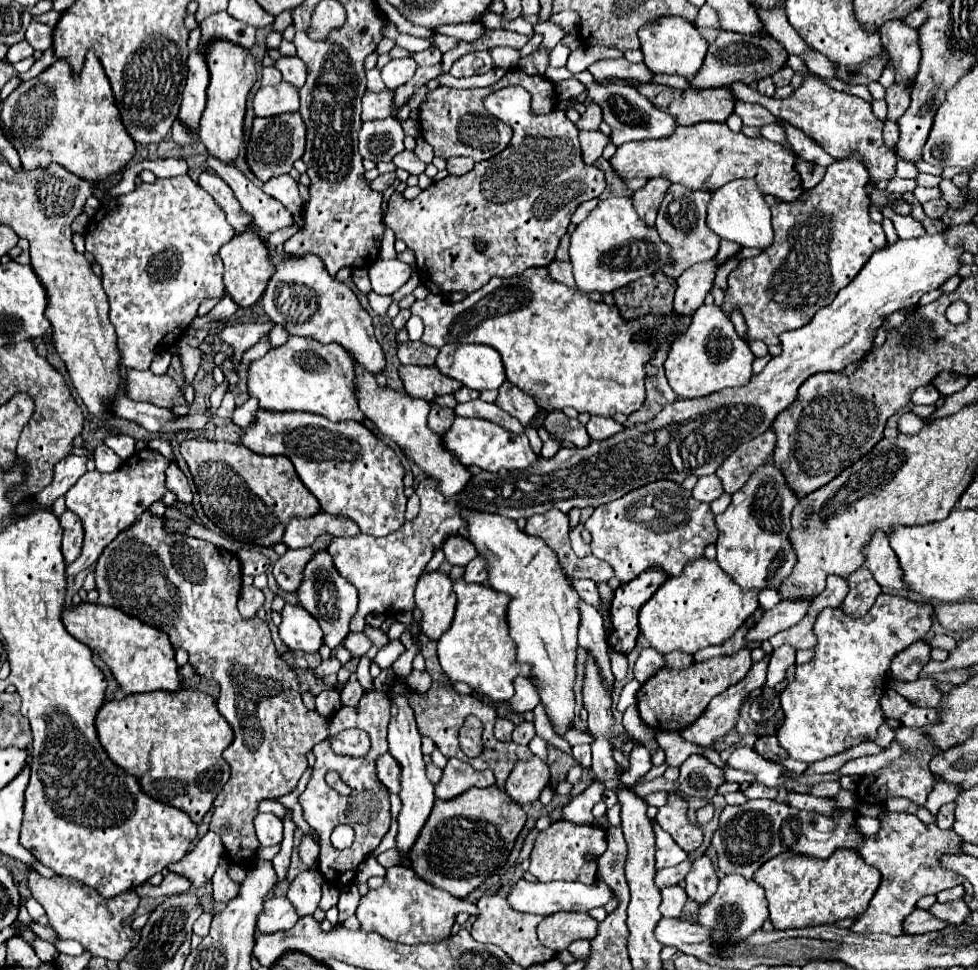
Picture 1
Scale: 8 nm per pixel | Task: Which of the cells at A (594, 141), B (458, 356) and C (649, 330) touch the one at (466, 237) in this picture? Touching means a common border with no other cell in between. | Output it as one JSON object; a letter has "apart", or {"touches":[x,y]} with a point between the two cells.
{"A":{"touches":[581,151]},"B":"apart","C":{"touches":[507,277]}}

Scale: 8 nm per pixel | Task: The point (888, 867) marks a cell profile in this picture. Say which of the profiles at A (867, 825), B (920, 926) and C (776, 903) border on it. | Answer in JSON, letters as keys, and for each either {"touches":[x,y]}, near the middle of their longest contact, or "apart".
{"A":{"touches":[876,832]},"B":{"touches":[906,917]},"C":{"touches":[878,884]}}

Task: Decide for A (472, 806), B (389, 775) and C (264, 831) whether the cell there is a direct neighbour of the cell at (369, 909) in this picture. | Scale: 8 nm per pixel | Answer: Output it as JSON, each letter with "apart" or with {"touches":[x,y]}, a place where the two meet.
{"A":{"touches":[432,885]},"B":"apart","C":"apart"}

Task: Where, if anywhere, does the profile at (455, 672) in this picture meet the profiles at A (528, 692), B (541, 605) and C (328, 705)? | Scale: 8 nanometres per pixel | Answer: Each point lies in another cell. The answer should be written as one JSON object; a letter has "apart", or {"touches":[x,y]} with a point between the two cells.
{"A":{"touches":[513,685]},"B":{"touches":[508,629]},"C":"apart"}

